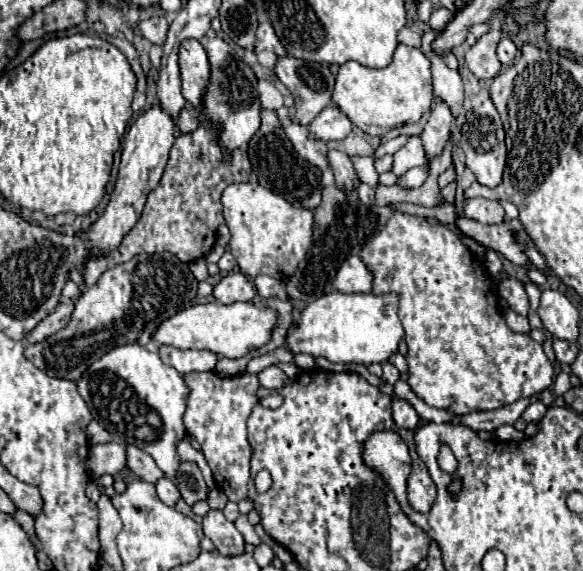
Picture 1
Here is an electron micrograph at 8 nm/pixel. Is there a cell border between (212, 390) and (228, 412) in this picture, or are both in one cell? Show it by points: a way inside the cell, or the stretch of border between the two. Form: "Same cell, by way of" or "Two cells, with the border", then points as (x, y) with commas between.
Same cell, by way of (224, 400)

